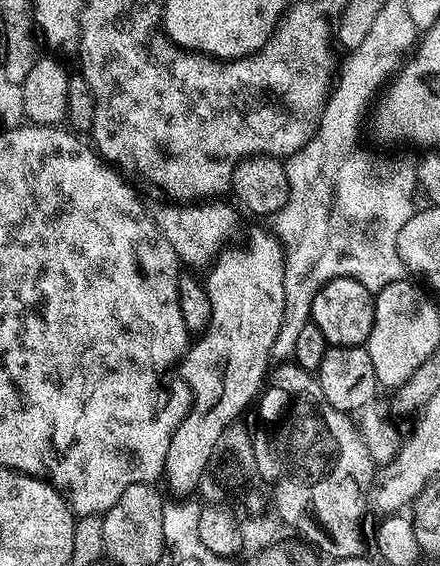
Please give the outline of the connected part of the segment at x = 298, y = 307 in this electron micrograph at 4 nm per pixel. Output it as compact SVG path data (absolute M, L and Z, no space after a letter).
M364 155L356 167L348 167L348 183L340 183L340 187L336 187L336 195L324 195L324 199L316 199L316 195L304 195L304 191L300 191L300 187L304 187L304 167L300 167L300 163L296 163L296 167L284 163L284 168L292 191L286 205L274 216L274 234L284 246L284 316L272 350L272 359L276 361L292 359L298 332L311 320L314 297L318 289L330 281L357 279L366 285L366 289L377 293L391 282L405 278L406 268L398 253L398 233L402 233L402 225L406 225L418 210L416 169L407 158L402 163L372 163L372 159Z

